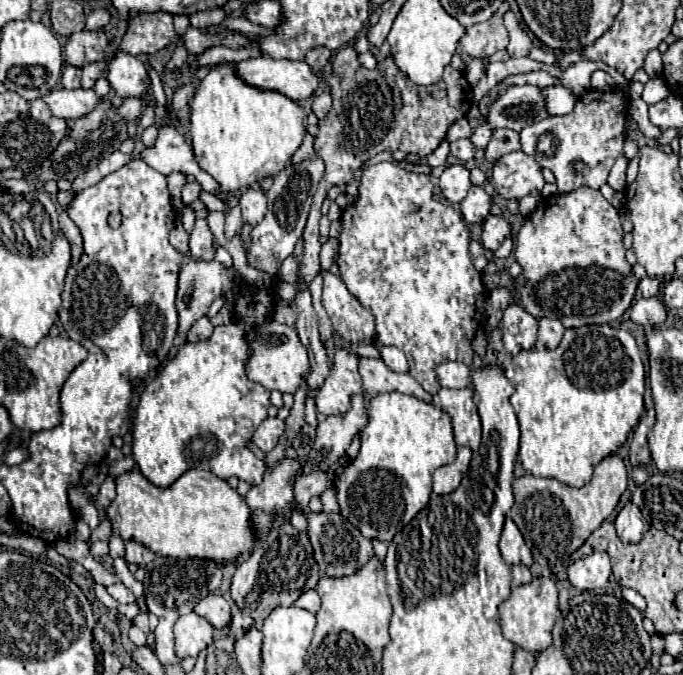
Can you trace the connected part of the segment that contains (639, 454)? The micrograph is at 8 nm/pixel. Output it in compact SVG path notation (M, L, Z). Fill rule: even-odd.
M649 407L645 417L639 421L633 439L629 443L629 463L633 467L637 465L649 465L651 463L651 451L649 451L649 443L647 443L647 435L655 425L655 409Z

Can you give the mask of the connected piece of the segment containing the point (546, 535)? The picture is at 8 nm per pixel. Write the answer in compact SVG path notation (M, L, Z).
M619 455L605 457L593 473L593 479L575 489L557 479L537 479L531 473L513 481L515 505L511 519L519 527L529 547L535 547L553 567L557 561L569 563L569 557L579 549L585 539L613 513L617 501L627 489L627 469Z

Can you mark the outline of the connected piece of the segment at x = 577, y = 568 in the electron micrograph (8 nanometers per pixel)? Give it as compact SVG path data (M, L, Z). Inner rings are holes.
M593 553L569 565L567 579L577 591L601 589L611 577L611 563L607 553Z

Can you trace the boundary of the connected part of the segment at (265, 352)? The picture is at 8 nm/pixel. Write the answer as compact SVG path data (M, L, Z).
M277 321L265 323L255 329L255 335L249 333L249 345L251 345L251 357L247 363L247 375L251 381L261 383L265 389L281 391L281 393L295 393L301 383L305 383L309 373L309 355L303 343L299 341L299 335L295 327L281 325Z

